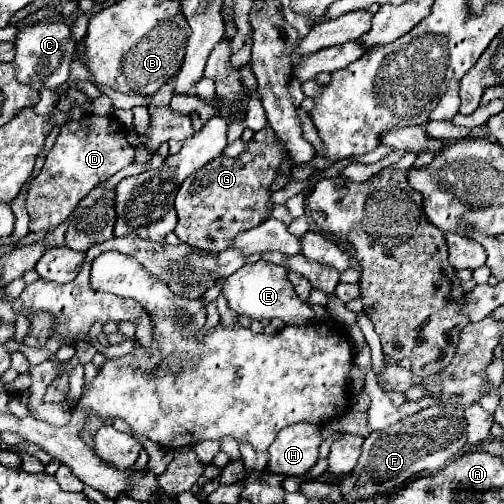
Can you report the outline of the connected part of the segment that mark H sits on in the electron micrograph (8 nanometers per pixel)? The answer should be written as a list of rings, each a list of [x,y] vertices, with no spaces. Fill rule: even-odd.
[[[317,424],[285,426],[269,446],[271,460],[267,470],[281,476],[305,476],[319,460],[321,442],[321,426]]]

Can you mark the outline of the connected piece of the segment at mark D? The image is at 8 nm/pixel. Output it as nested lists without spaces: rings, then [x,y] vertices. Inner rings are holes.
[[[89,114],[81,120],[71,120],[61,126],[45,164],[27,190],[29,230],[53,230],[75,210],[79,200],[87,196],[97,184],[109,180],[113,174],[129,166],[135,158],[135,148],[127,142],[127,130],[115,116]]]

